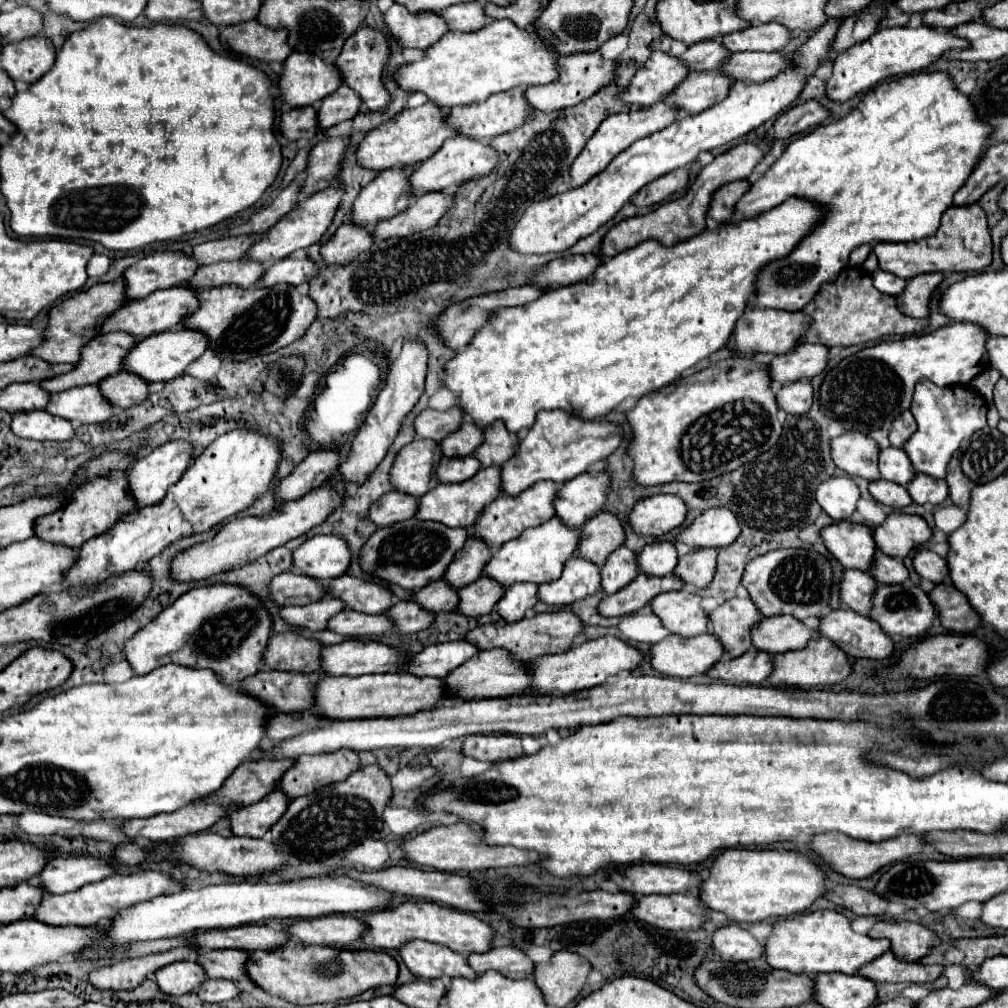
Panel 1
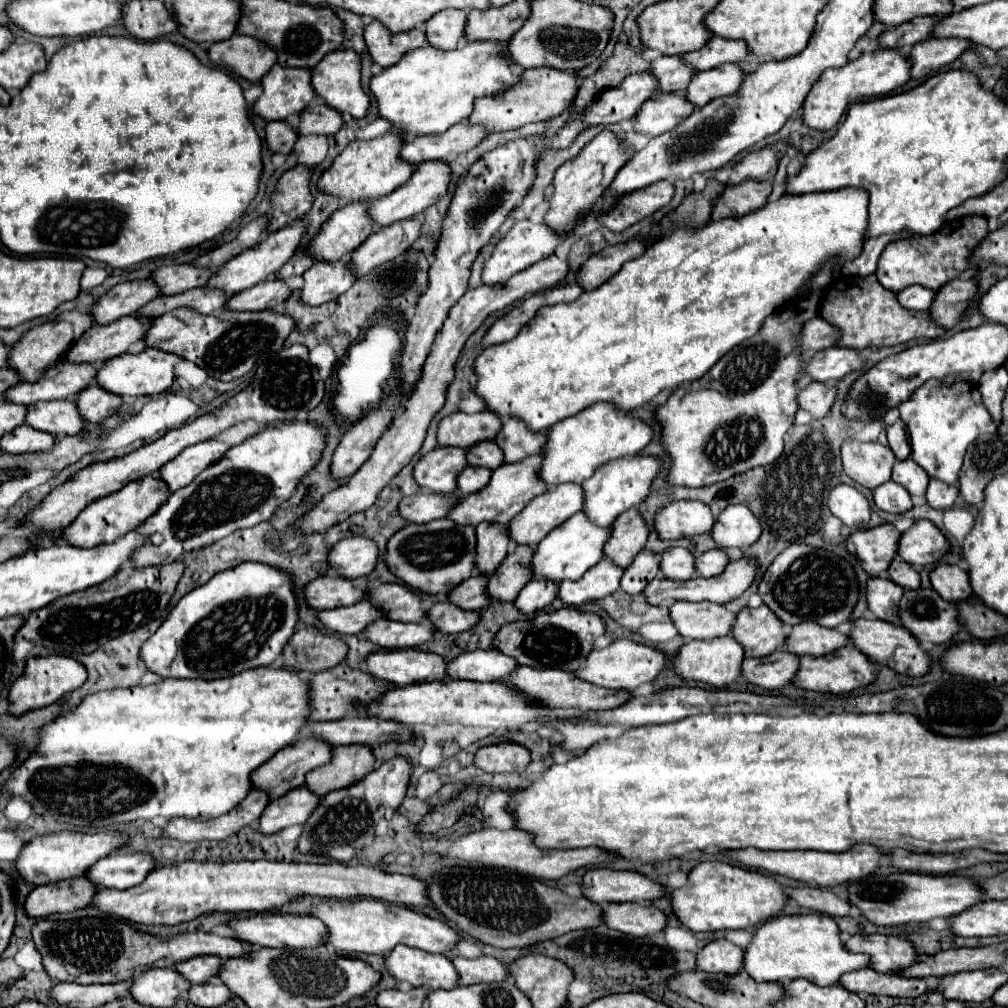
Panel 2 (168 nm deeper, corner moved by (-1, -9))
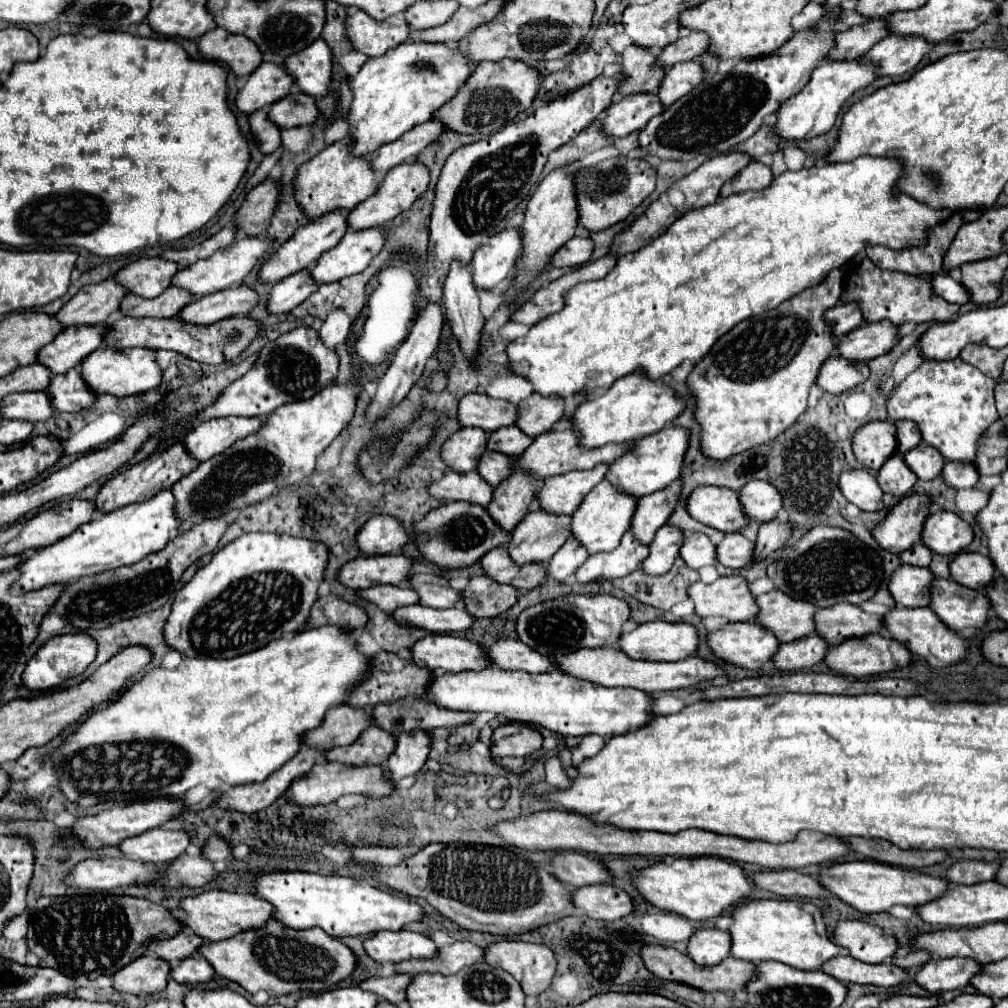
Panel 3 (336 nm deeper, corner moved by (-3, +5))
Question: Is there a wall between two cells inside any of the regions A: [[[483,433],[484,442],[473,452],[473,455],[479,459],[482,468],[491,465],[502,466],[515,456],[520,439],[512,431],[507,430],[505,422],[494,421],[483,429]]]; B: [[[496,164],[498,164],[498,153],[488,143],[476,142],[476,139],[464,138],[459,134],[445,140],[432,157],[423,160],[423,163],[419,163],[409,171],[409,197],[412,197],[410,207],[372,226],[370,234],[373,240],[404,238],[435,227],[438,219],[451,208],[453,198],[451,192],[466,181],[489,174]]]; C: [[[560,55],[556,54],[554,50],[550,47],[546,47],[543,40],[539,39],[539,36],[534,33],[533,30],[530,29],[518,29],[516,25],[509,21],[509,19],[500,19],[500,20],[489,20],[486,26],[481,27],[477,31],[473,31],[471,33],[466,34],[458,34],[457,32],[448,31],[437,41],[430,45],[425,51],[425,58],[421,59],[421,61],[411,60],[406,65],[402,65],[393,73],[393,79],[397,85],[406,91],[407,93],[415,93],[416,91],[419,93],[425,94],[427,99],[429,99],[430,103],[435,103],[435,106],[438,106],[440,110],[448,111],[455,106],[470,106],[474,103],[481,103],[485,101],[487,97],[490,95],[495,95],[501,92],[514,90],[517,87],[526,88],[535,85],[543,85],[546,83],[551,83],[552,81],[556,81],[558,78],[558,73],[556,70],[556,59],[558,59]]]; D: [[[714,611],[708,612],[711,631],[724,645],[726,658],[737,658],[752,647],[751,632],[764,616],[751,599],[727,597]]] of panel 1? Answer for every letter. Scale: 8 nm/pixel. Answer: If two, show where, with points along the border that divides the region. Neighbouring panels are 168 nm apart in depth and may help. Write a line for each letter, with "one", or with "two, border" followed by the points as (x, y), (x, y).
A: one
B: two, border (450, 193), (431, 191), (412, 197)
C: one
D: one

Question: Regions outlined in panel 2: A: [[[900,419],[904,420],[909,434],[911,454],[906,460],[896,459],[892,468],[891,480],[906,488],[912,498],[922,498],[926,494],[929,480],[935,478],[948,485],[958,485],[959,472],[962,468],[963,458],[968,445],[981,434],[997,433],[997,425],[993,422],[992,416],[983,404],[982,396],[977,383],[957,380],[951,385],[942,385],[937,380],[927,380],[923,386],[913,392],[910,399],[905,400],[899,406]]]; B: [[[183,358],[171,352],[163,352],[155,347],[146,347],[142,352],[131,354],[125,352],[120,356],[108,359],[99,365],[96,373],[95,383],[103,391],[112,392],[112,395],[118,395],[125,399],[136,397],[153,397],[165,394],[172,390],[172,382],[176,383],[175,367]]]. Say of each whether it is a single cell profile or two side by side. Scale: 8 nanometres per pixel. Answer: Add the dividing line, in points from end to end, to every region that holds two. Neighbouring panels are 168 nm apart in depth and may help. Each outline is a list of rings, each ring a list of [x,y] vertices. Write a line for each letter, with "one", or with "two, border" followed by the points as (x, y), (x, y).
A: two, border (910, 459), (921, 468), (930, 478)
B: one

